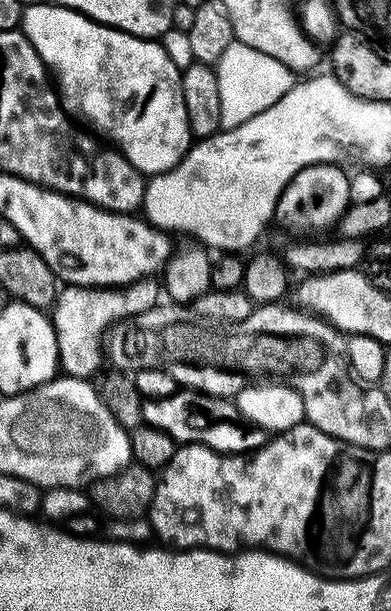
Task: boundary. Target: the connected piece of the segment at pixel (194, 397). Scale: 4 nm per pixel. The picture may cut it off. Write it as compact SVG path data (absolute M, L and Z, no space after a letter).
M178 390L161 400L145 400L144 423L170 434L177 445L205 444L207 448L225 454L251 454L270 439L270 433L250 422L250 418L246 418L231 399L208 396L195 390Z

